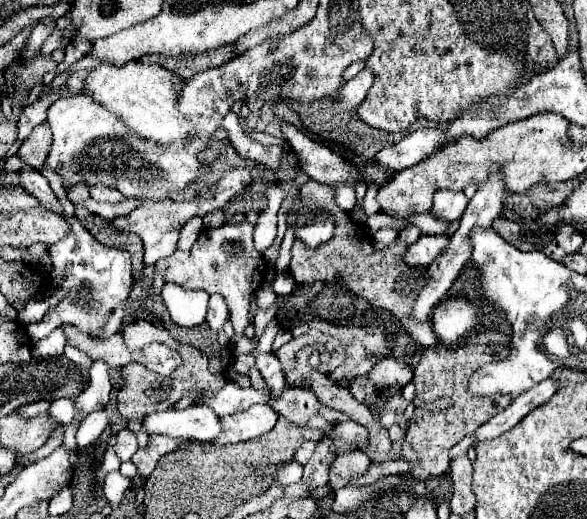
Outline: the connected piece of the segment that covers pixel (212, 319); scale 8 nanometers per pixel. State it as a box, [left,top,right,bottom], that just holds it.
[206,294,228,332]

